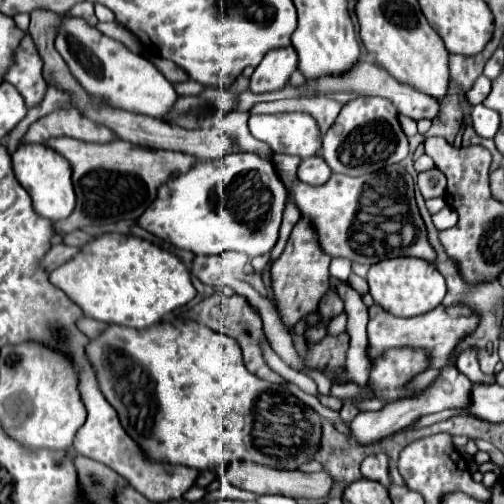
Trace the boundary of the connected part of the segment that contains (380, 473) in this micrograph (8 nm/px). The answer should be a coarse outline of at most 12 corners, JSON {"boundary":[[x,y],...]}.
{"boundary":[[386,453],[366,457],[362,475],[388,489],[392,485]]}

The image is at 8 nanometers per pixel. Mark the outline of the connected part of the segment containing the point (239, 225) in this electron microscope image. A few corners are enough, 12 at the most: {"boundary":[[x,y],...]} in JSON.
{"boundary":[[254,153],[196,159],[138,225],[194,255],[270,253],[286,187]]}

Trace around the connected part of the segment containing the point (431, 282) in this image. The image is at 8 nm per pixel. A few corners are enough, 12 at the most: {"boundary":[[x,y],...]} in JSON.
{"boundary":[[416,257],[370,267],[370,295],[396,317],[424,315],[446,295],[436,265]]}

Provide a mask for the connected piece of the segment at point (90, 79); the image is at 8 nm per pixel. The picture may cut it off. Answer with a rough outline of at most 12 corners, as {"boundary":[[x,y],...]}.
{"boundary":[[66,15],[56,51],[88,93],[166,119],[180,97],[154,63]]}

